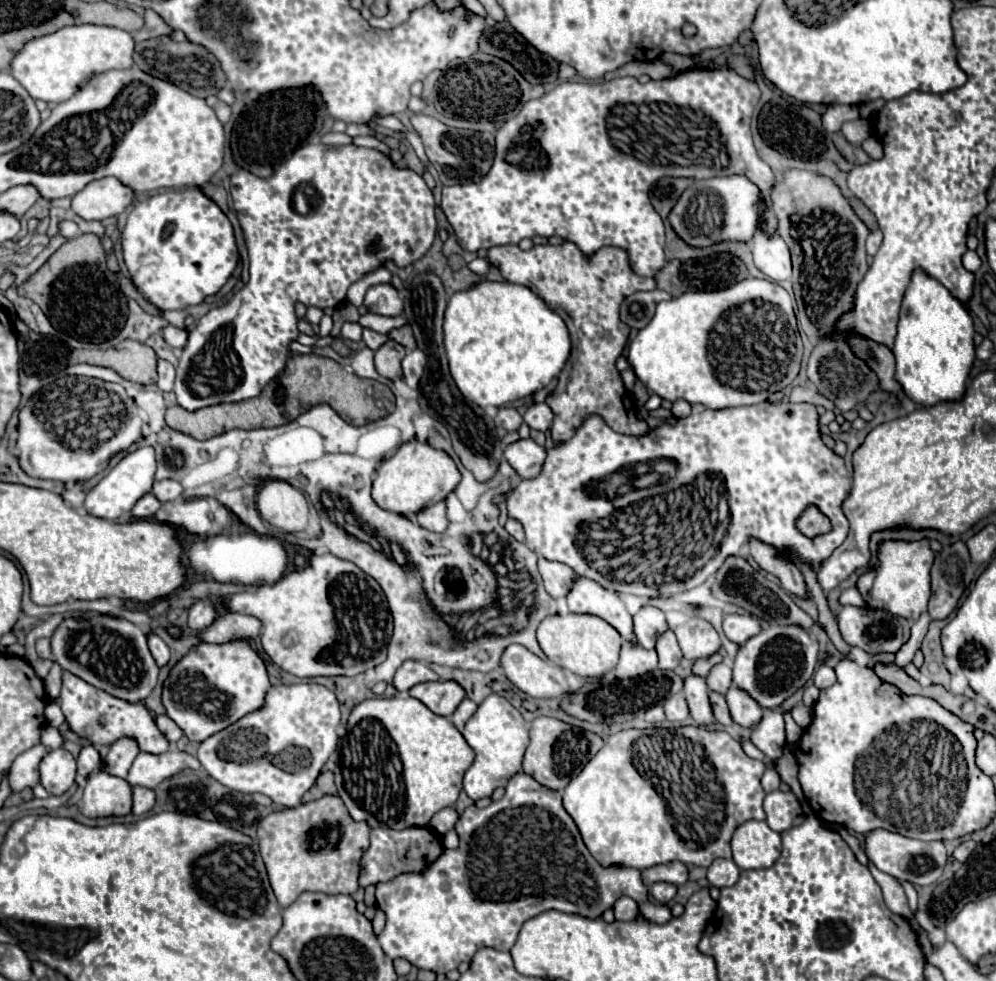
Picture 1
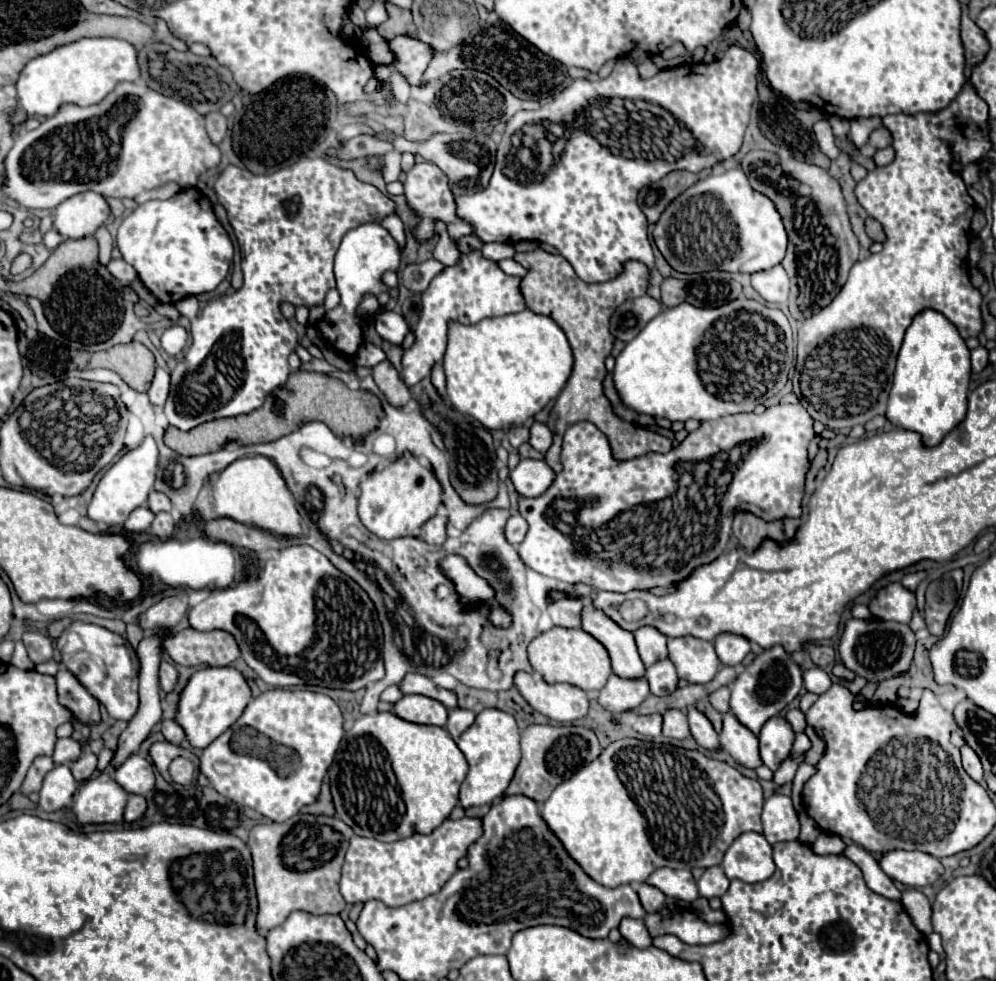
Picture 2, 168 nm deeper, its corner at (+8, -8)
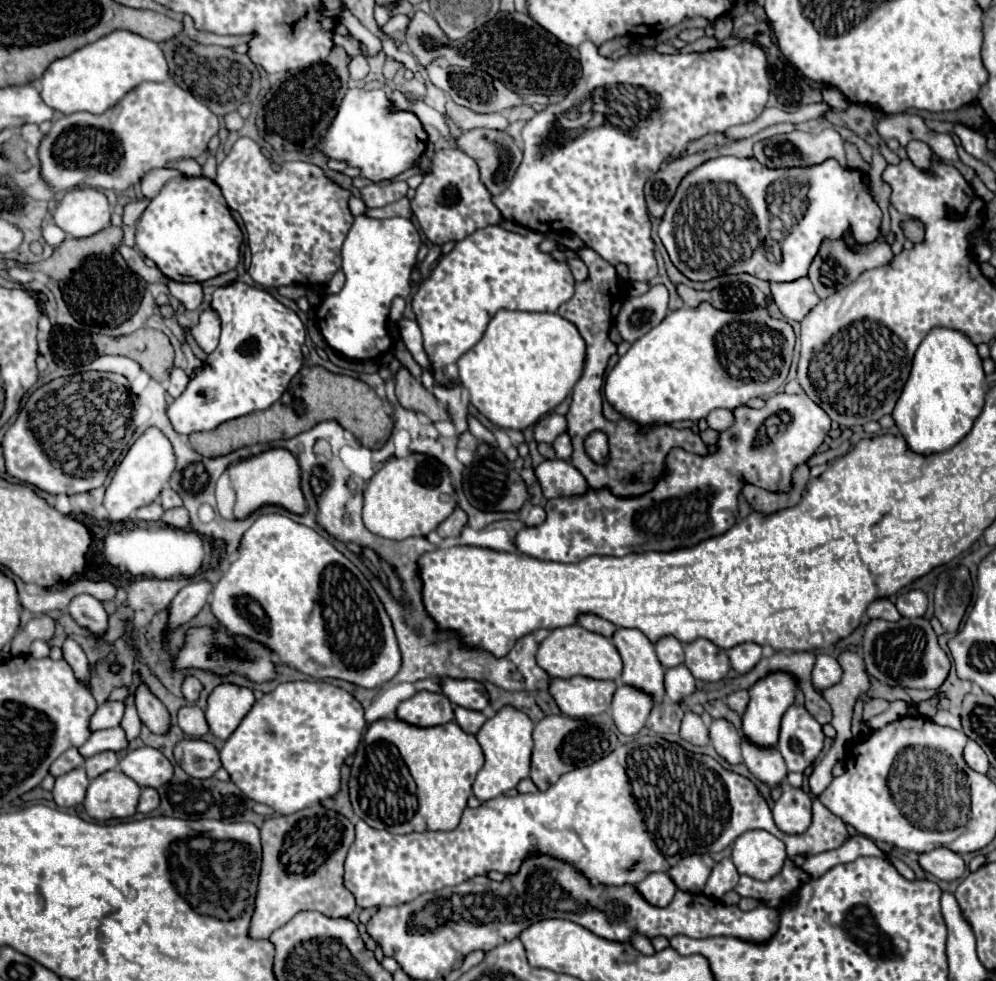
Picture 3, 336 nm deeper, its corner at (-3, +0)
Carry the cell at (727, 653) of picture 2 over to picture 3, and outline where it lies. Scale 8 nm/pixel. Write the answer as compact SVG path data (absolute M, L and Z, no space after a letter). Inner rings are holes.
M742 643L728 651L730 665L738 675L748 673L748 669L752 669L760 661L760 657L762 657L762 647L756 643Z

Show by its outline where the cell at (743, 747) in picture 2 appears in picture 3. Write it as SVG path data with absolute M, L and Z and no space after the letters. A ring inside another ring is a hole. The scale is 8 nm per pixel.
M744 739L742 757L744 757L744 765L748 767L748 771L756 779L766 783L770 789L784 783L788 769L784 765L784 759L780 757L778 749L758 749Z

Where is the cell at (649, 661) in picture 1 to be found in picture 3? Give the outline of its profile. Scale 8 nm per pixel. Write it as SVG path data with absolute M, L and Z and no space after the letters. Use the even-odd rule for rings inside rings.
M620 685L614 693L610 709L618 731L628 737L640 733L640 729L646 725L652 705L654 701L646 693L640 693L628 685Z

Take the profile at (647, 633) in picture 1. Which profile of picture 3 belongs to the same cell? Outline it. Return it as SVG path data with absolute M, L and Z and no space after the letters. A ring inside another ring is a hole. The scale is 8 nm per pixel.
M664 637L664 639L660 639L654 649L656 649L656 655L658 655L660 663L666 669L684 663L684 645L676 637Z

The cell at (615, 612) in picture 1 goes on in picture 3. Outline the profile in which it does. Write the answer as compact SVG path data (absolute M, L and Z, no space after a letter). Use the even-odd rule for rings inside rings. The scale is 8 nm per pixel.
M618 629L612 643L624 661L620 681L660 703L664 697L664 667L660 665L648 637L638 629Z

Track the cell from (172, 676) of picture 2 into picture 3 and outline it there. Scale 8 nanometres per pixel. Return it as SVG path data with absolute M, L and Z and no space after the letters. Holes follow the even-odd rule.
M186 677L184 683L182 683L182 693L184 693L186 701L190 701L190 703L196 703L198 701L202 689L204 687L202 687L202 683L196 677Z

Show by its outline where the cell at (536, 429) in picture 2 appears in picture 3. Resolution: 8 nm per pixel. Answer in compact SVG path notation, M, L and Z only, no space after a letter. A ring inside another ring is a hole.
M562 433L556 441L554 441L554 449L556 449L556 455L558 459L562 461L570 461L570 455L572 455L572 441L566 433Z

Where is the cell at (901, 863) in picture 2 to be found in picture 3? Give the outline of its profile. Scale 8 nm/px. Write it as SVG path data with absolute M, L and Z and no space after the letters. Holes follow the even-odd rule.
M938 847L930 853L922 853L918 863L924 871L932 873L934 877L938 877L942 881L960 879L964 875L964 869L966 869L962 857L946 847Z

